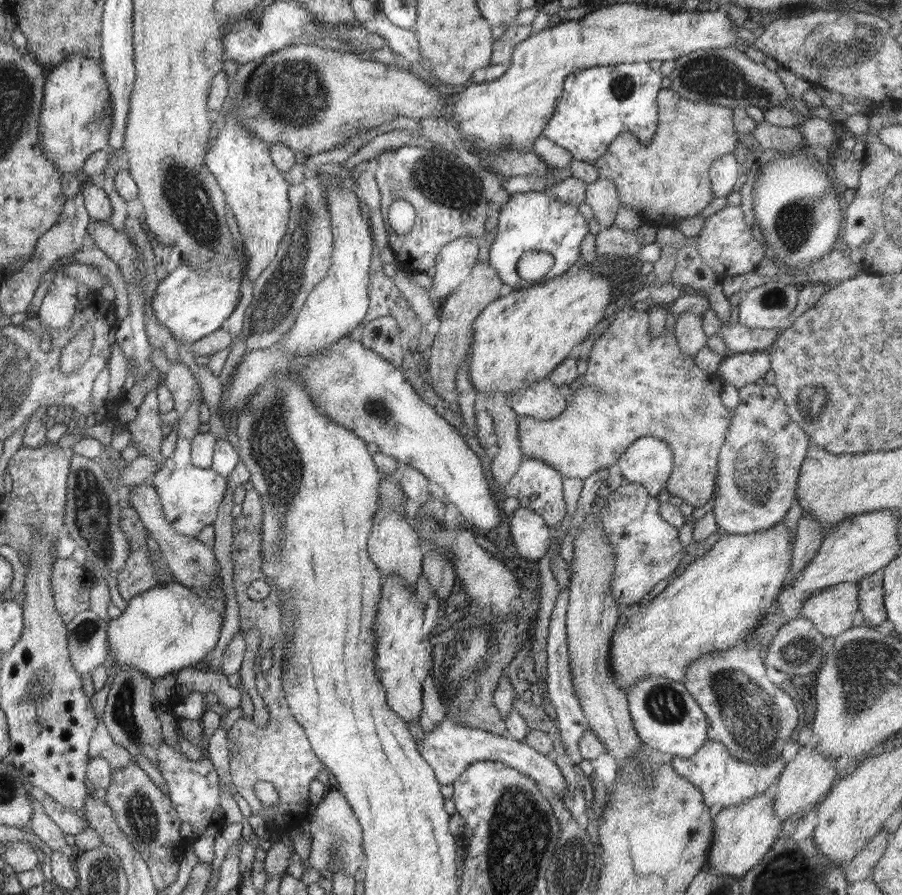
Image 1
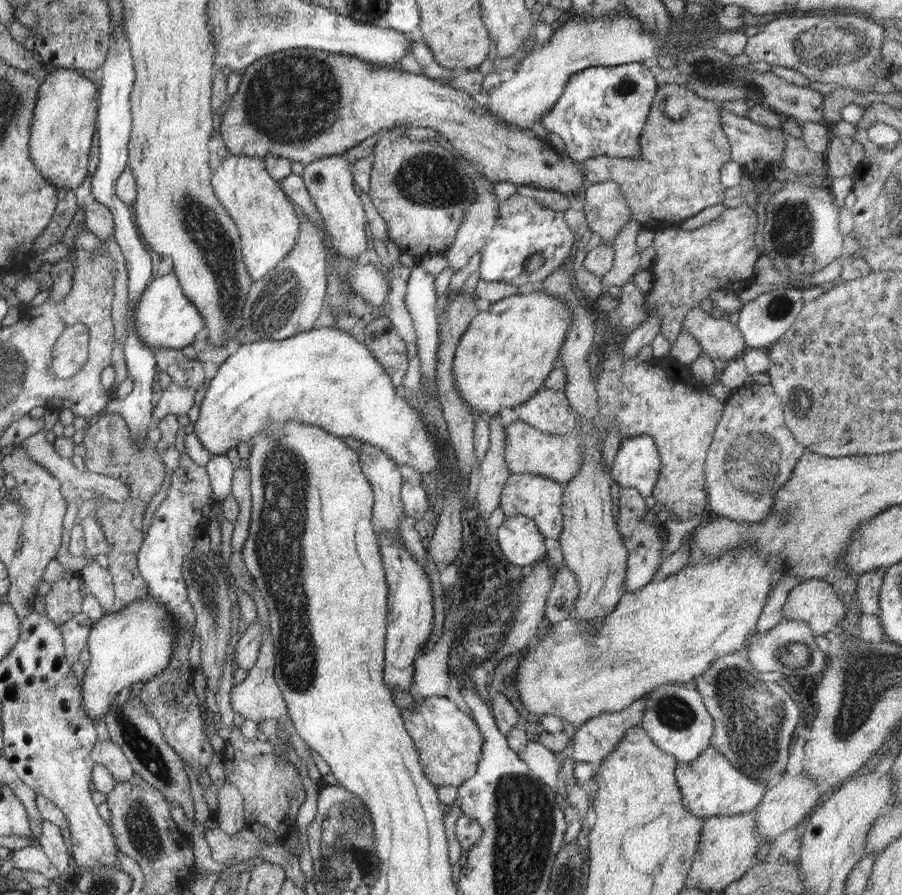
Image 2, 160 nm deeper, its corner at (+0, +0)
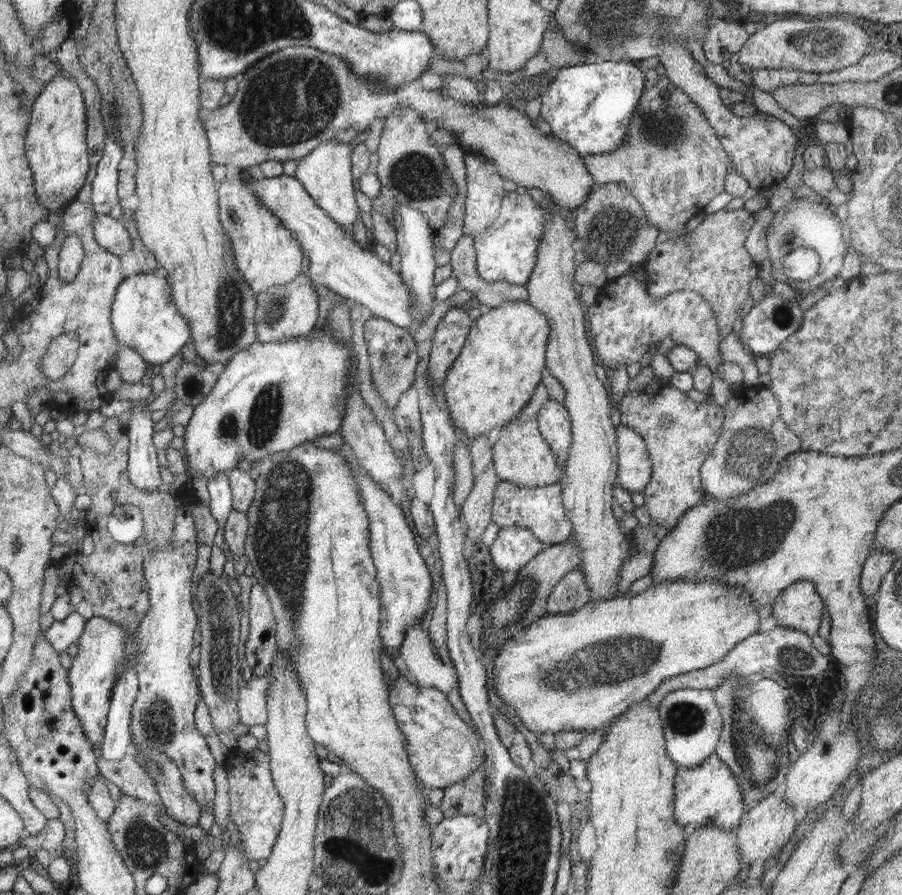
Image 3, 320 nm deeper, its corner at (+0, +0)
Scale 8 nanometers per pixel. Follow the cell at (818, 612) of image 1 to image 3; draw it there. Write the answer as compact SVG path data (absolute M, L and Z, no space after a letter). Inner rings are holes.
M799 581L784 589L772 605L772 616L778 627L798 630L811 637L818 635L824 602L815 584Z

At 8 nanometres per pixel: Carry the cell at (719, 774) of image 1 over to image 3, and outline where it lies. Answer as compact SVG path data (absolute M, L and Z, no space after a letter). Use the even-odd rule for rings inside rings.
M715 754L696 768L679 767L675 776L674 788L673 813L675 821L680 826L691 829L715 824L721 828L735 830L745 813L743 794L738 781L725 762L722 762Z

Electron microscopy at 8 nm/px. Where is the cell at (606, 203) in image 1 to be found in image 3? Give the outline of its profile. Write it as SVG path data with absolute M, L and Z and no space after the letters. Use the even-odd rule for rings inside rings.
M620 183L595 184L588 198L574 211L574 230L588 260L607 266L623 260L634 267L648 260L659 230L649 223L638 199Z

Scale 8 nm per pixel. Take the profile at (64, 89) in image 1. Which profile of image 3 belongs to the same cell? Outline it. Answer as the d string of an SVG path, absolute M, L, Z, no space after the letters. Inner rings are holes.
M60 75L44 84L31 107L26 152L34 172L39 202L53 213L66 208L85 185L91 165L87 143L87 102L74 78Z

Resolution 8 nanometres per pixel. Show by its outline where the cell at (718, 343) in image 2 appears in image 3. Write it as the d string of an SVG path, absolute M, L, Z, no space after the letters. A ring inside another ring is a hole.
M635 270L633 272L628 272L621 277L615 278L614 280L608 280L604 285L599 288L598 295L596 297L595 302L591 306L587 306L586 309L586 318L588 318L588 332L592 335L592 346L595 350L595 356L599 363L601 363L607 370L612 368L618 368L621 364L625 364L626 366L633 364L634 362L638 362L642 360L642 356L646 354L652 348L656 348L660 345L660 342L664 340L664 338L672 338L676 345L687 346L690 350L694 350L696 354L698 354L700 359L705 360L705 364L710 367L712 370L716 369L719 364L723 363L723 360L719 357L719 344L722 340L719 335L717 320L710 306L710 303L707 300L704 300L703 296L700 296L697 292L694 291L676 291L670 294L667 294L662 298L652 298L650 294L647 293L647 286L638 281L636 279Z

